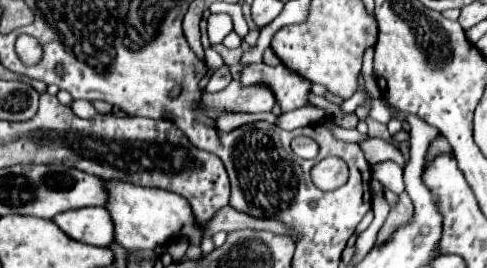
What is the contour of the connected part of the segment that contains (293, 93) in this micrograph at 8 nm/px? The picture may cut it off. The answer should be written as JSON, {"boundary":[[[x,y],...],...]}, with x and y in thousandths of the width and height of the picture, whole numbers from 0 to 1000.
{"boundary":[[[511,239],[499,254],[495,313],[520,321],[520,313],[540,313],[556,328],[569,388],[577,396],[581,418],[618,403],[630,388],[630,351],[634,351],[634,306],[626,291],[614,291],[614,276],[589,261],[581,239],[573,246],[548,246],[548,239]]]}

